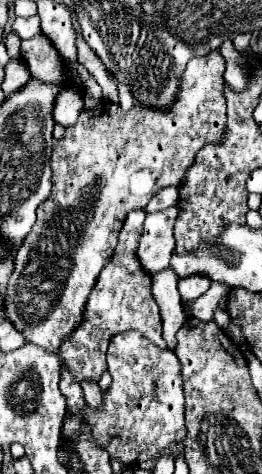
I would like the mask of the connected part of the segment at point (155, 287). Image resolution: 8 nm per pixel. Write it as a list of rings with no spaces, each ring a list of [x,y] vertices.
[[[172,268],[152,274],[152,294],[160,306],[160,316],[164,324],[164,340],[170,350],[176,348],[176,332],[186,320],[182,310],[182,298],[178,294],[178,276]]]

